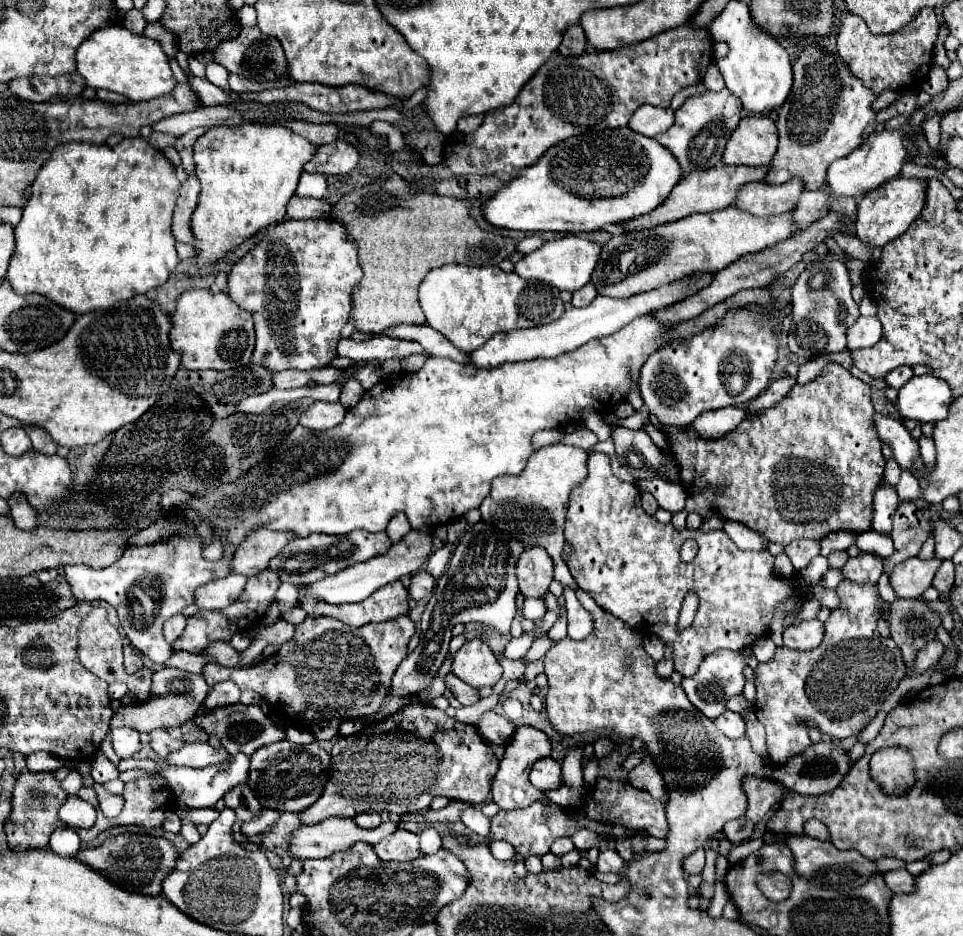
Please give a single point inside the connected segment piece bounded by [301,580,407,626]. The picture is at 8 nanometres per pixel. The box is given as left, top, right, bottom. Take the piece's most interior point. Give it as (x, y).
(391, 601)

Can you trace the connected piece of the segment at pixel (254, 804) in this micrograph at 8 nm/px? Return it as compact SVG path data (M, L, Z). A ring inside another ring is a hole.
M241 784L237 790L229 792L229 798L225 798L225 804L233 810L237 810L237 820L239 822L249 822L253 814L257 814L261 810L259 800L255 798L255 794L249 790L247 784Z

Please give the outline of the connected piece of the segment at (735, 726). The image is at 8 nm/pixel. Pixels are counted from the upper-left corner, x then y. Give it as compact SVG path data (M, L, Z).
M725 710L721 716L713 720L713 724L727 736L727 738L741 738L745 734L745 722L737 712Z

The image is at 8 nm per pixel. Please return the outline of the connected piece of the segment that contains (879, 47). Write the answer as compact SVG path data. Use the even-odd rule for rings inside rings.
M923 8L907 26L883 36L871 34L867 24L859 16L845 10L837 26L837 52L849 66L851 74L857 76L875 94L881 94L885 90L905 92L919 86L927 78L933 64L933 46L937 34L939 20L933 8Z

